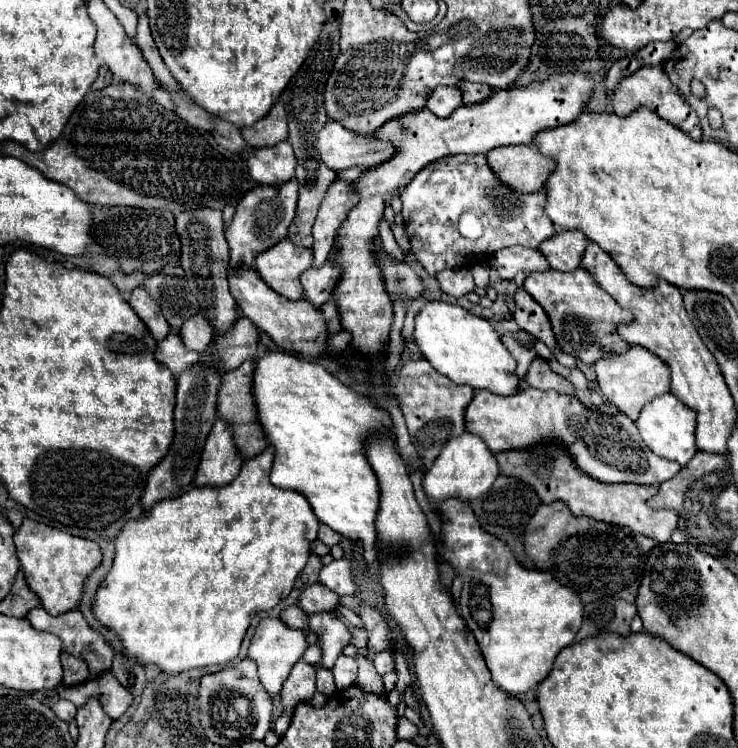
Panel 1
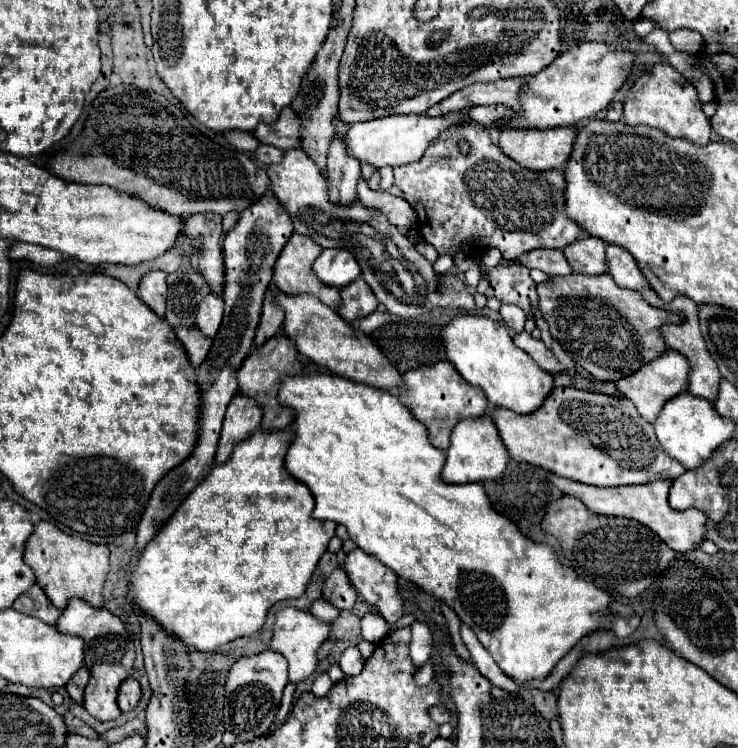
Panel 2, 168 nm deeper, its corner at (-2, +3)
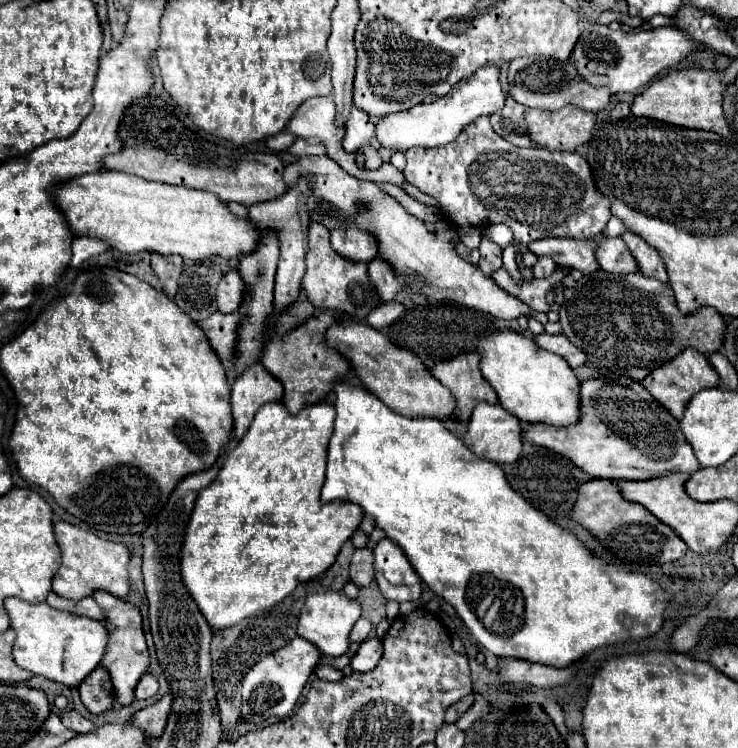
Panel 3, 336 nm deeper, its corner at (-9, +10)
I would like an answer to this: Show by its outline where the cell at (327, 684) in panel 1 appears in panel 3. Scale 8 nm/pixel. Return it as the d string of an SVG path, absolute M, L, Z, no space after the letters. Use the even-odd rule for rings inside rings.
M320 665L316 669L316 677L322 679L322 681L340 681L344 675L342 675L342 671L338 671L338 669L330 667L330 665Z

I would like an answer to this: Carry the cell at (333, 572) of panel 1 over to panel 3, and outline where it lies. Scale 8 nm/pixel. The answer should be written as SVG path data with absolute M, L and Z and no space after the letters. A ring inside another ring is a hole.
M384 539L374 549L376 581L386 599L420 603L422 579L412 569L408 557L390 539Z

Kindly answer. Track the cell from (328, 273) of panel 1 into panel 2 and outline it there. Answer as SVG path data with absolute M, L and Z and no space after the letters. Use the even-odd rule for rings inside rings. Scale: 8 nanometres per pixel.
M337 248L323 250L313 262L313 272L323 284L331 288L343 288L361 276L355 258L349 256L349 252Z

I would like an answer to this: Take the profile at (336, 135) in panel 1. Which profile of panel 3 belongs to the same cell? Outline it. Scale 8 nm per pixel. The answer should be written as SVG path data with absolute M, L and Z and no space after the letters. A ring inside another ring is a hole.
M484 65L464 81L452 87L452 91L432 103L420 103L408 111L390 113L382 117L376 125L376 137L382 143L382 147L396 147L400 151L406 151L410 147L442 147L450 141L456 141L456 137L476 121L476 117L490 117L498 109L504 107L508 93L500 85L500 65Z

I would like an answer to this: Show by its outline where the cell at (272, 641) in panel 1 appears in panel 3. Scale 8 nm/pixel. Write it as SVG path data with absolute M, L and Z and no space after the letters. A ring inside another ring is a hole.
M340 591L314 593L306 599L306 605L302 609L300 623L298 623L298 635L318 645L326 657L340 657L350 647L350 631L354 623L360 619L360 615L362 615L360 603L356 599L346 597Z

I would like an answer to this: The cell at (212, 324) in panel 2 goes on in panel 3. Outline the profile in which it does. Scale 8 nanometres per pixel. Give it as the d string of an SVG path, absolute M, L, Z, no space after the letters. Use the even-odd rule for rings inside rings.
M230 269L222 281L218 283L216 289L216 303L218 303L218 311L220 313L232 313L236 311L242 301L244 301L244 293L246 293L246 285L238 273L238 269Z

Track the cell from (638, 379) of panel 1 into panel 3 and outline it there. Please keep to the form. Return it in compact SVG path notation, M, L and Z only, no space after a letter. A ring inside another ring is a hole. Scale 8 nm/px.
M684 349L684 353L676 355L672 361L664 363L660 369L654 369L644 381L642 385L676 417L682 419L684 409L688 405L688 401L694 397L694 393L702 391L702 389L710 389L710 387L718 387L718 373L714 371L714 367L708 363L708 359L702 353L696 353L696 349Z

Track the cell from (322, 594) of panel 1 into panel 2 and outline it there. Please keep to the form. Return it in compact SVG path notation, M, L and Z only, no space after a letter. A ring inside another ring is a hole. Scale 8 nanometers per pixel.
M337 568L331 572L331 576L325 580L323 586L323 600L333 604L339 610L351 610L355 604L357 592L349 584L349 578Z

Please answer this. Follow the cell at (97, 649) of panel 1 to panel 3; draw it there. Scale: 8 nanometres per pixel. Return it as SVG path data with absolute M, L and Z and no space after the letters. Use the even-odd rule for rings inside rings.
M94 593L94 599L98 601L98 605L104 607L108 619L106 619L106 625L108 625L108 635L110 635L110 641L108 641L108 649L106 649L106 655L102 659L102 667L106 667L112 675L112 681L114 681L114 689L116 689L116 701L120 705L128 705L134 701L134 689L140 681L140 677L148 671L150 667L150 655L148 655L148 645L146 645L146 639L144 639L144 631L142 631L142 617L140 617L140 611L136 605L112 595L112 593Z

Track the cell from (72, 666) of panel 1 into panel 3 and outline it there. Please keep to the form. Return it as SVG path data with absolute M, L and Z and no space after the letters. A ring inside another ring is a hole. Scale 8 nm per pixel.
M96 667L82 681L78 691L80 691L80 699L82 699L84 707L94 715L110 711L116 703L116 693L114 693L112 679L110 679L110 673L104 667Z

